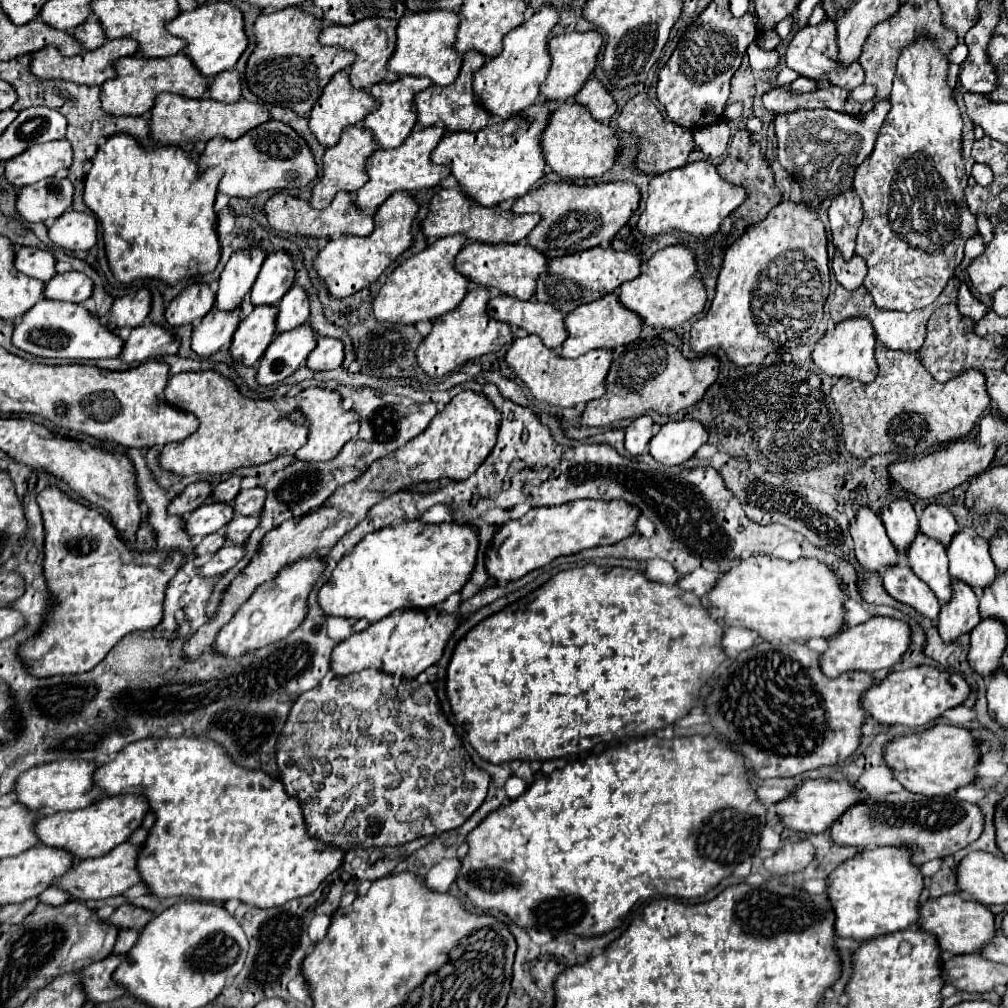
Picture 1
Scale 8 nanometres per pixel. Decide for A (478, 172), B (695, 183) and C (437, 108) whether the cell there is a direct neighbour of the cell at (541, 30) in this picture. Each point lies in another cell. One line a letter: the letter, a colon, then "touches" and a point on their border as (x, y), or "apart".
A: touches (515, 113)
B: apart
C: touches (474, 96)

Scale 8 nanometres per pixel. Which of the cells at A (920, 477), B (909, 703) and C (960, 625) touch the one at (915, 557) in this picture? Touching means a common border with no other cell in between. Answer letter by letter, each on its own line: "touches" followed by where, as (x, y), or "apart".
A: apart
B: apart
C: touches (951, 595)

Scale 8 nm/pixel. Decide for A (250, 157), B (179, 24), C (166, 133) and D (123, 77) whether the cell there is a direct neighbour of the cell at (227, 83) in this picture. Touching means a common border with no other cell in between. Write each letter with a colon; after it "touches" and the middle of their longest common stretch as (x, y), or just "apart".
A: apart
B: touches (221, 71)
C: touches (222, 101)
D: touches (206, 88)

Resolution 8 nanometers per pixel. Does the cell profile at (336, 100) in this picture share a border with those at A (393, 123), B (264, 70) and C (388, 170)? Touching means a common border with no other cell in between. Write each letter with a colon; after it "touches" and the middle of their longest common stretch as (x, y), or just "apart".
A: touches (376, 106)
B: touches (324, 88)
C: apart

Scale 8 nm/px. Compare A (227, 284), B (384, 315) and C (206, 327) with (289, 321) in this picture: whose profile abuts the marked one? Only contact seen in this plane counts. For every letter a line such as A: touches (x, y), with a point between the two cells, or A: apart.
A: apart
B: apart
C: apart

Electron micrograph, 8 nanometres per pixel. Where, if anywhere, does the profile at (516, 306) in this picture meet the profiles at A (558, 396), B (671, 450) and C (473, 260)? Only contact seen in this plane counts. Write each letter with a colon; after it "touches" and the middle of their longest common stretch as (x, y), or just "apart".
A: touches (542, 342)
B: apart
C: touches (516, 297)

